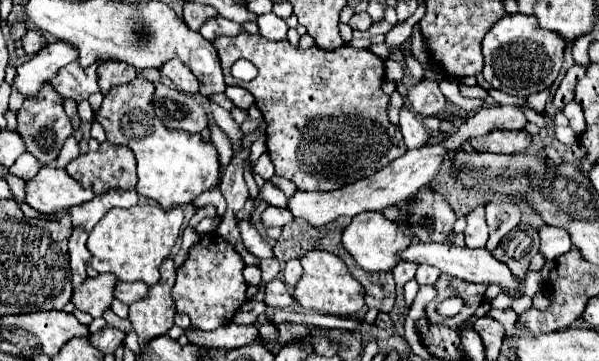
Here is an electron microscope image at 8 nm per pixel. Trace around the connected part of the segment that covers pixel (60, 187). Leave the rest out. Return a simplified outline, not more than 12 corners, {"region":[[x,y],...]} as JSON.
{"region":[[42,167],[26,181],[26,203],[62,213],[94,199],[66,169]]}

